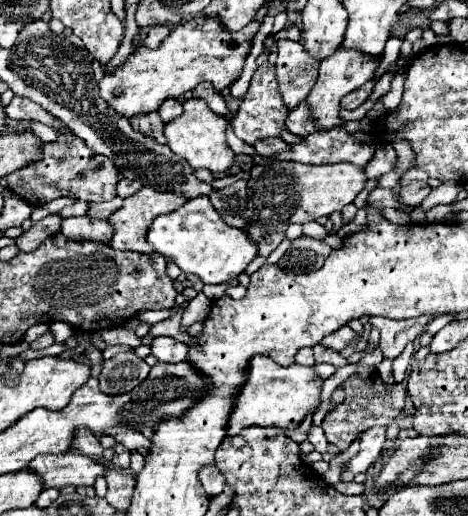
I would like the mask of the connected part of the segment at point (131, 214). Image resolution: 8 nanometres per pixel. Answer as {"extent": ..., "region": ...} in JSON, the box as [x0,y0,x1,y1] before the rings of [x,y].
{"extent":[107,186,187,254],"region":[[[143,186],[139,192],[135,192],[133,196],[125,198],[123,200],[123,206],[113,212],[113,216],[109,216],[109,226],[113,228],[113,236],[109,238],[107,246],[115,248],[115,250],[135,250],[135,252],[141,252],[141,254],[151,254],[153,248],[149,246],[149,242],[145,240],[145,234],[149,230],[149,224],[159,216],[159,214],[165,214],[165,212],[173,212],[177,210],[187,198],[181,196],[181,194],[175,194],[175,192],[157,192],[149,186]]]}

